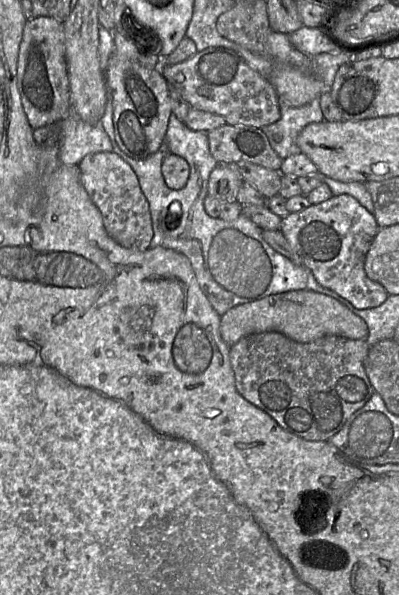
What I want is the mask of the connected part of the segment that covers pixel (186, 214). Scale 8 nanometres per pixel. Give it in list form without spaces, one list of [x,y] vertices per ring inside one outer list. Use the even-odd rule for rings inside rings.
[[[171,114],[165,141],[160,149],[149,157],[137,160],[124,153],[117,144],[112,144],[113,152],[127,162],[138,177],[141,190],[148,203],[153,227],[153,238],[149,248],[164,247],[173,249],[185,255],[191,262],[196,279],[201,290],[209,300],[214,310],[224,315],[230,309],[246,303],[261,300],[267,296],[292,290],[308,289],[310,271],[302,264],[297,264],[288,257],[275,251],[263,238],[262,229],[247,216],[241,214],[234,221],[224,221],[221,218],[210,217],[204,207],[204,200],[208,195],[208,182],[211,172],[219,164],[212,156],[209,148],[208,132],[189,129],[175,114]],[[173,154],[184,158],[190,166],[190,176],[186,186],[180,190],[170,189],[162,175],[161,166],[166,155]],[[178,202],[181,207],[181,219],[175,217],[179,223],[171,227],[167,222],[169,207]]]

